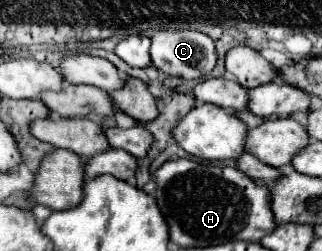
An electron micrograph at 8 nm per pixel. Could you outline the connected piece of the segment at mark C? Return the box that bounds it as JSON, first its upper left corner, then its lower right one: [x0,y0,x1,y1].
[150,31,216,79]

